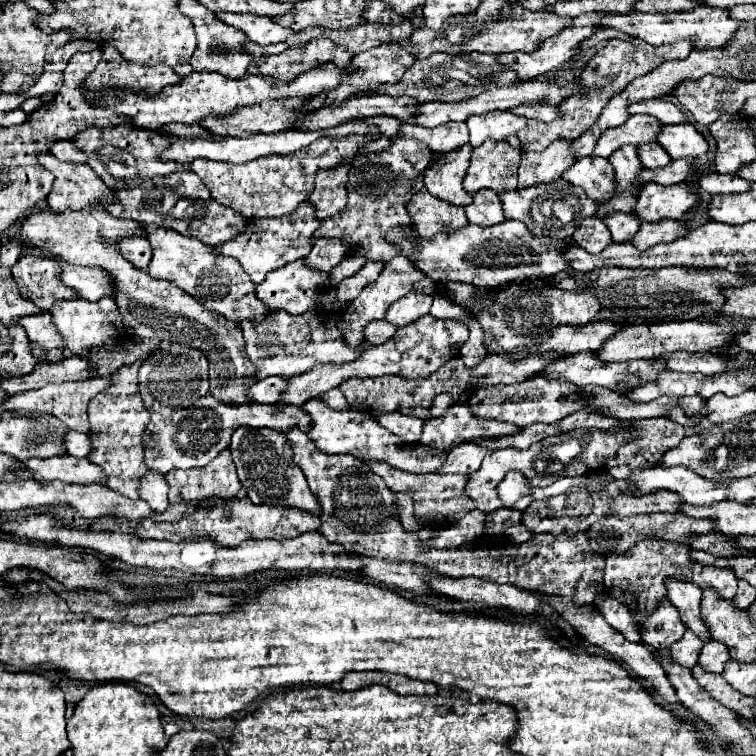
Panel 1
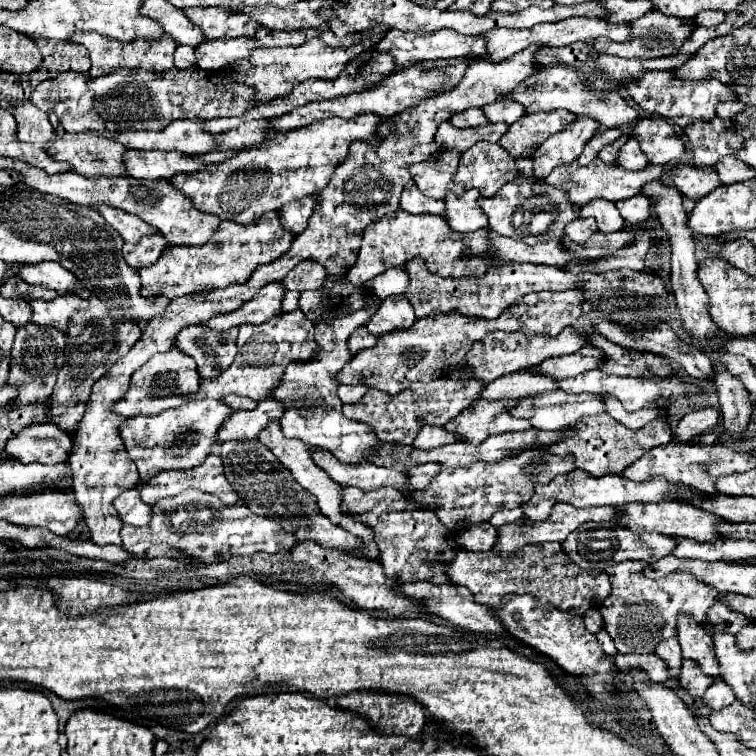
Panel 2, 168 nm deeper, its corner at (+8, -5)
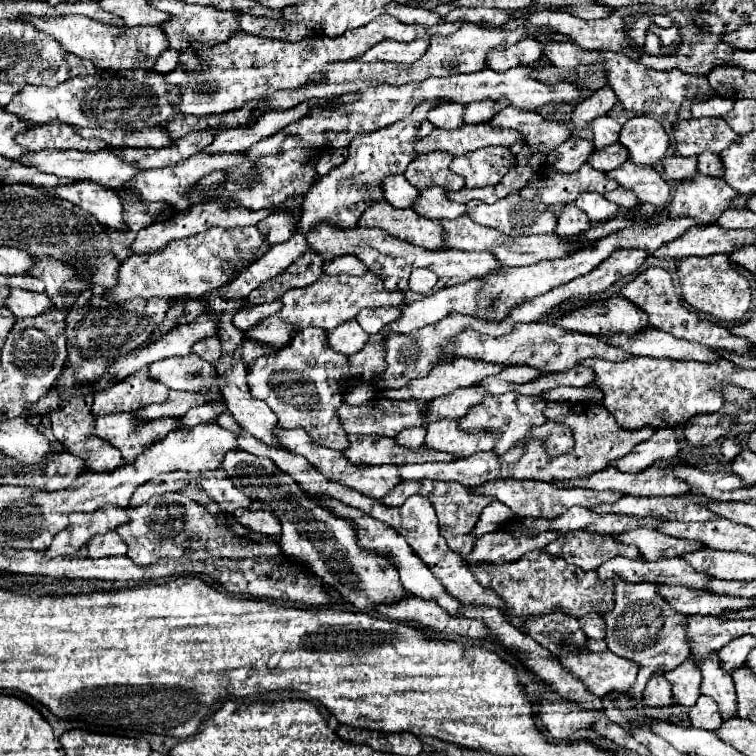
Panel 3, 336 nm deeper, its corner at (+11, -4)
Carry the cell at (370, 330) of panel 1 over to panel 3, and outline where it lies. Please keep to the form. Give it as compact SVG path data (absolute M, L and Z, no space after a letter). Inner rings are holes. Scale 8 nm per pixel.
M356 321L342 323L340 327L336 327L336 331L328 331L328 345L336 353L352 355L360 351L366 345L366 341L368 341L368 335Z

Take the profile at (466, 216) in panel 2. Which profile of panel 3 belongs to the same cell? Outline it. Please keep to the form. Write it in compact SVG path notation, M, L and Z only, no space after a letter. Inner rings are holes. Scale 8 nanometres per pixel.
M428 187L420 191L420 203L416 203L414 211L424 215L426 219L458 219L466 215L466 207L462 203L454 203L446 197L442 187Z

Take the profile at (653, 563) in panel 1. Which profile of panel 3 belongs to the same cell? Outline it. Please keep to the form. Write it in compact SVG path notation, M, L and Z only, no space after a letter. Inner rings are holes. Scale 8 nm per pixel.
M614 579L616 583L616 607L604 615L604 621L608 625L608 635L606 635L606 645L612 653L624 657L624 659L632 659L636 665L640 665L636 683L632 685L632 691L620 691L620 695L626 695L628 699L632 699L634 707L640 707L640 699L642 699L642 691L648 685L648 679L660 671L672 671L672 667L678 667L680 663L684 663L684 659L688 659L690 655L690 645L688 645L688 637L686 637L686 615L670 615L670 607L666 603L666 599L662 599L656 593L654 583L638 583L638 585L630 585L624 583L622 579Z

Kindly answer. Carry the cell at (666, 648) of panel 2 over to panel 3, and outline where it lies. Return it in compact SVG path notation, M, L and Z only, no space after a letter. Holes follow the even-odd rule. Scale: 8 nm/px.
M654 675L648 683L648 687L644 689L644 699L642 705L646 707L666 707L672 705L672 691L670 691L670 683L664 679L664 675Z

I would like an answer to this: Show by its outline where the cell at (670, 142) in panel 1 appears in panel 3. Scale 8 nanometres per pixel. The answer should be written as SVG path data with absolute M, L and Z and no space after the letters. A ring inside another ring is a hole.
M654 117L628 119L622 125L618 141L628 149L632 163L654 165L658 159L664 159L668 151L668 135Z

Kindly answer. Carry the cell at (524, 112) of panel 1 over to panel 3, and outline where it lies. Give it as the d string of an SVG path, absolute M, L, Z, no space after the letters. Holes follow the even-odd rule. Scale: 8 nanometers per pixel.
M478 101L478 103L470 103L464 109L464 123L488 123L488 119L492 119L492 107L494 103L488 101Z

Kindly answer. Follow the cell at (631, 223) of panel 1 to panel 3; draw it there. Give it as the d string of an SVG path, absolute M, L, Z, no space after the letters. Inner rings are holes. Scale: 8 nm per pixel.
M580 193L576 199L576 205L590 217L590 223L604 223L618 213L616 203L596 193Z

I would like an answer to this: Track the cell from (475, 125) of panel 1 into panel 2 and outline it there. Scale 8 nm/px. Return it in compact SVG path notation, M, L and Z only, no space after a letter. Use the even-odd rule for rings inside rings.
M469 108L463 112L457 112L451 116L451 124L457 128L471 128L471 126L481 126L487 124L487 116L483 116L481 108Z

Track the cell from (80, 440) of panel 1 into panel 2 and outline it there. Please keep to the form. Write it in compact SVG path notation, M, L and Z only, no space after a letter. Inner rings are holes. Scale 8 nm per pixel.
M31 424L23 428L17 436L7 442L7 456L29 464L59 464L67 462L69 450L73 446L71 436L55 424Z

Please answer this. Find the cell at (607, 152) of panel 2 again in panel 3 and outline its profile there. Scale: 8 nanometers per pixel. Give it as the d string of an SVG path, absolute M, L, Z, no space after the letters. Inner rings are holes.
M604 115L604 117L598 117L592 121L592 131L594 131L594 147L602 149L602 147L618 141L620 125L612 117Z

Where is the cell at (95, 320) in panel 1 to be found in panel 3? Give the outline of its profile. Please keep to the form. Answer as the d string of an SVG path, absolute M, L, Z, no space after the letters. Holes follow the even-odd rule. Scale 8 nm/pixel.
M10 289L10 295L6 297L6 307L18 317L36 317L42 315L50 307L50 299L46 293L32 293L24 289Z

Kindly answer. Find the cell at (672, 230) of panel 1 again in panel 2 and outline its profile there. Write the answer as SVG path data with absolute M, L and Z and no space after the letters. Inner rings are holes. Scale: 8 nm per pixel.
M619 230L619 232L609 234L609 236L597 232L585 244L573 244L567 238L563 238L561 242L569 250L573 250L577 256L583 256L583 258L603 258L603 256L611 256L619 248L627 248L627 244L631 244L631 240L633 240L633 232L631 230Z

